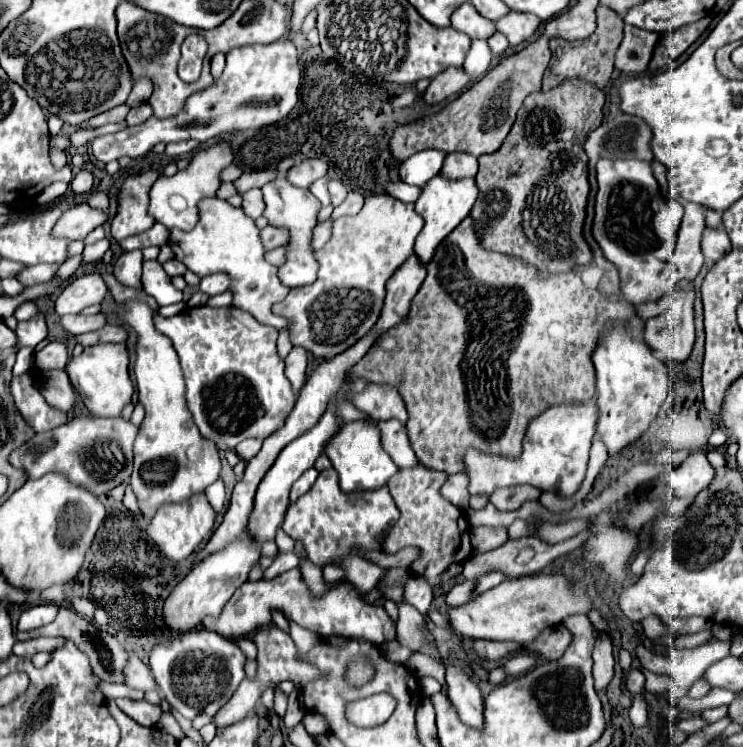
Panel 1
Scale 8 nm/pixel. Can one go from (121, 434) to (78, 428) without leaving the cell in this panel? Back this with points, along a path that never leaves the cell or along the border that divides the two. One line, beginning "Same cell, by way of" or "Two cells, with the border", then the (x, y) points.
Same cell, by way of (99, 428)

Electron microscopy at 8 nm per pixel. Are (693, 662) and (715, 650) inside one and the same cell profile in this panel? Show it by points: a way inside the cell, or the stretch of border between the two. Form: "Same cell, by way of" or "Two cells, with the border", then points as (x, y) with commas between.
Same cell, by way of (706, 659)

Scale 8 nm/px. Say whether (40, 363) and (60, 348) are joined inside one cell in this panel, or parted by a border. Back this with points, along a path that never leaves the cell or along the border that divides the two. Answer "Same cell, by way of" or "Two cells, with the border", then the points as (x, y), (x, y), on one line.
Same cell, by way of (47, 359)

